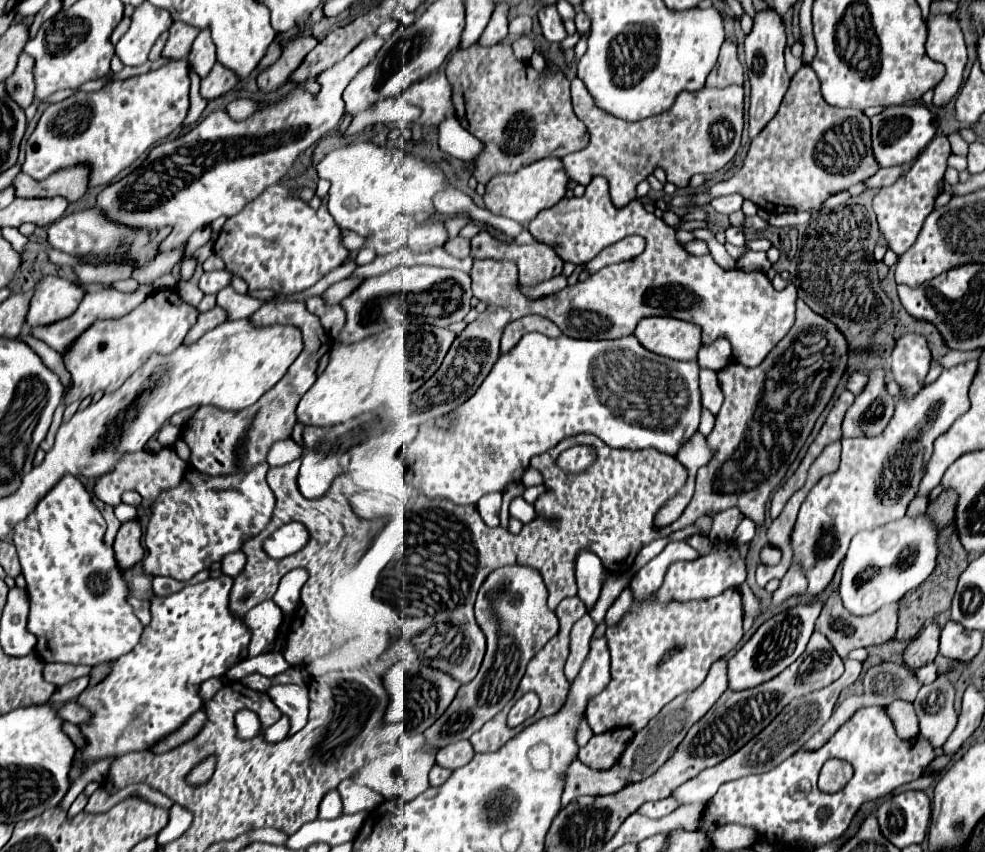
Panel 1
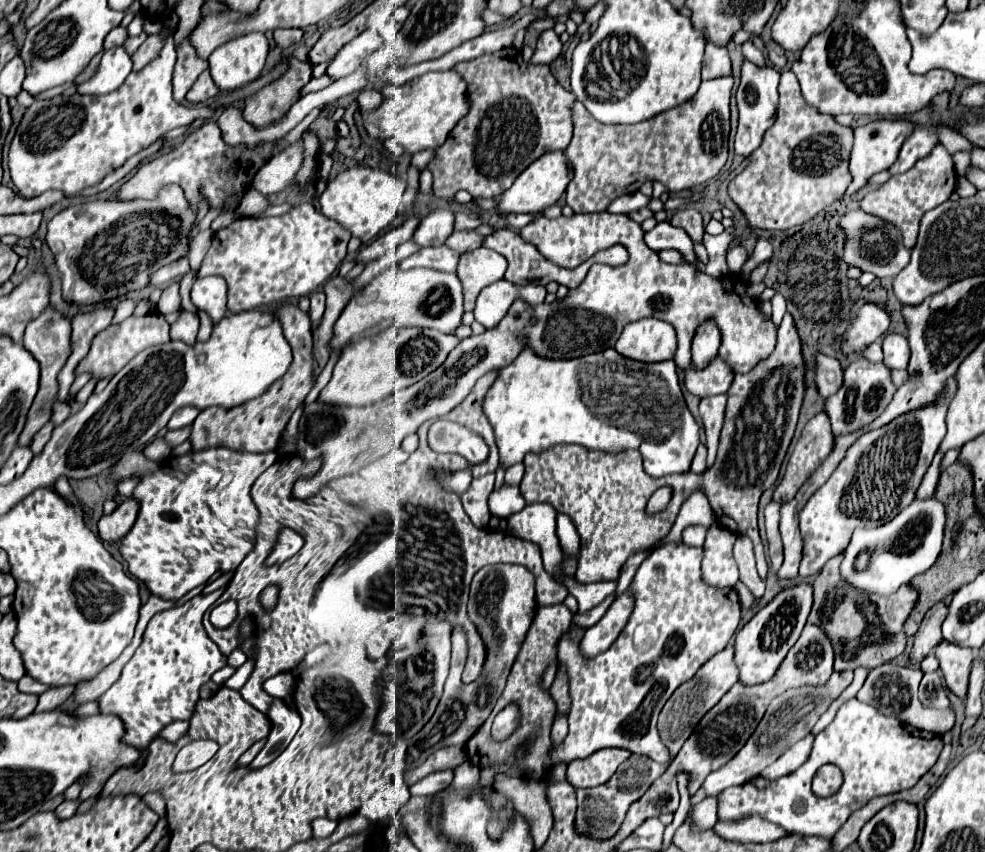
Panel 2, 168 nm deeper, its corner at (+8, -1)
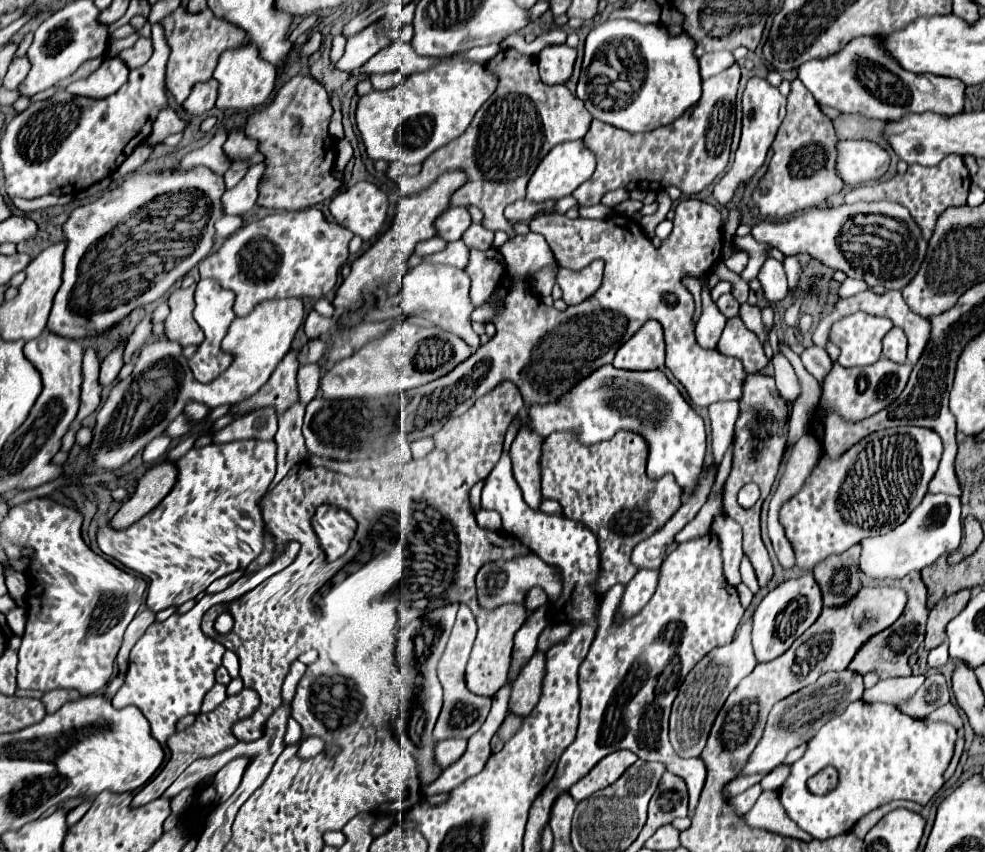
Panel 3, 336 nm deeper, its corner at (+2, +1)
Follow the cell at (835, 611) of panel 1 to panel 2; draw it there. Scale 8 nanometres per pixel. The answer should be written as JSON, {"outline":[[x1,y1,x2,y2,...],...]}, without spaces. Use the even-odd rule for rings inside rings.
{"outline":[[839,554,829,560,813,582,815,602,807,622,823,628,829,636,835,650,835,670,855,670,857,666,877,668,883,662,897,658,905,650,907,636,903,632,903,622,907,620,909,612,917,602,917,592,911,586,901,586,891,596,863,596,863,592,849,588,849,584,841,578,841,558,843,556],[861,608,867,608,867,618]]}

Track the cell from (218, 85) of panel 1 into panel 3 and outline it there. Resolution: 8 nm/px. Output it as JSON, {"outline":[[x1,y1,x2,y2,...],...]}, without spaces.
{"outline":[[215,80,195,84,189,98,183,102,185,112,191,118,209,112,215,106,215,100,217,100,217,88,219,88,219,82,215,82]]}

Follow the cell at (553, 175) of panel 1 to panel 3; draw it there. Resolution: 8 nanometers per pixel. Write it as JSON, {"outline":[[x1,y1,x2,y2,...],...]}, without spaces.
{"outline":[[583,140,565,142,555,146,537,166,535,174,529,180,527,186,527,200,543,202,543,200,559,200,563,196,569,196,579,184,583,184,595,170,595,154,583,144]]}

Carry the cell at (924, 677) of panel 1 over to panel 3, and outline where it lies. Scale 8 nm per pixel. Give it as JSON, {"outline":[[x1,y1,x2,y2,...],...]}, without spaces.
{"outline":[[947,642,939,644,937,648,933,648,933,650,929,652,929,666,931,666,931,668,939,668,939,666,943,666,943,664,947,664,947,660,949,660]]}

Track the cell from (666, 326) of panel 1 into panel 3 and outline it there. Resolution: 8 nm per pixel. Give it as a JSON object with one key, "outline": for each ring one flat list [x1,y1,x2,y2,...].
{"outline":[[649,320,615,354,613,366,621,370,657,370,665,364,663,326]]}

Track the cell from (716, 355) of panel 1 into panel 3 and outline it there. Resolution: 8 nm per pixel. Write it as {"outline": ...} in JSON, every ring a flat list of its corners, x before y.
{"outline":[[701,276,699,278,701,286,703,286,703,314,697,322,697,328,695,328,695,336,697,336,697,344,701,348,715,348,719,338,721,338,721,332,725,328,725,322,727,318,719,312,717,304,711,302,711,296,709,296,709,288,705,288,705,282,707,282,707,276]]}

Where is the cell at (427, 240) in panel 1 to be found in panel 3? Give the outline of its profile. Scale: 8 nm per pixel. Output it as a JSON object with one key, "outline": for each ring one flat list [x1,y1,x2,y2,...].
{"outline":[[459,206,459,208,449,208,447,214,441,214,435,222,437,232,443,240,453,242,459,240,463,236,463,232,471,226,471,214,467,210,467,206]]}

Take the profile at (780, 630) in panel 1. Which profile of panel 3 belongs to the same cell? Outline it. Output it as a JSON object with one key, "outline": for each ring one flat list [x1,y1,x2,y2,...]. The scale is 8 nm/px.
{"outline":[[811,572,799,578,785,580,775,590,771,590,761,600,753,614,753,650,757,662,769,662,781,656,819,618,821,608,823,608,821,590]]}

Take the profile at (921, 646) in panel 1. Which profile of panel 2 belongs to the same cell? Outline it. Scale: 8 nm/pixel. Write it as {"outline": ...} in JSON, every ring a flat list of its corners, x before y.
{"outline":[[943,602,935,604,923,618,917,634,915,634,915,642,913,642,913,650,911,650,911,664,919,664,931,650,935,644,939,644,943,640,941,636,941,624,947,616,947,606]]}

